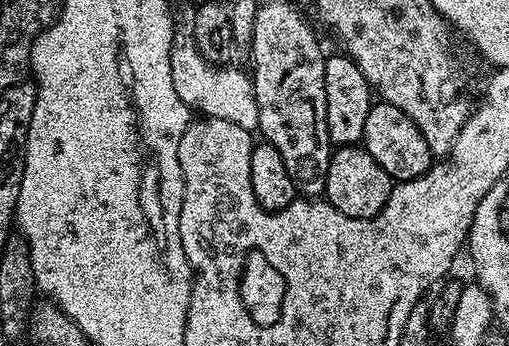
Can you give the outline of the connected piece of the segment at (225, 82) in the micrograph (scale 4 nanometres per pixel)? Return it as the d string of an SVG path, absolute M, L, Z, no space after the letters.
M179 42L171 49L173 87L177 89L181 102L185 102L185 106L200 117L225 118L225 122L237 122L237 126L254 133L259 126L255 85L244 69L243 73L241 69L231 67L210 64L194 42Z

